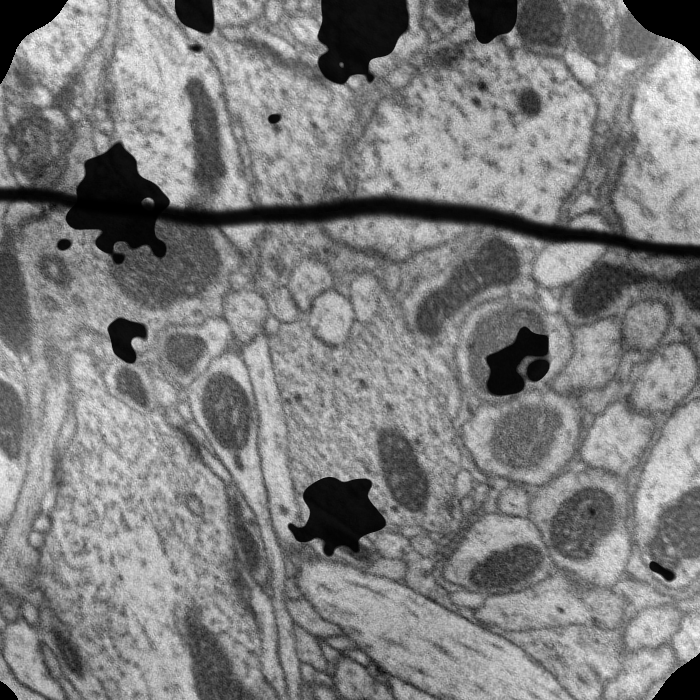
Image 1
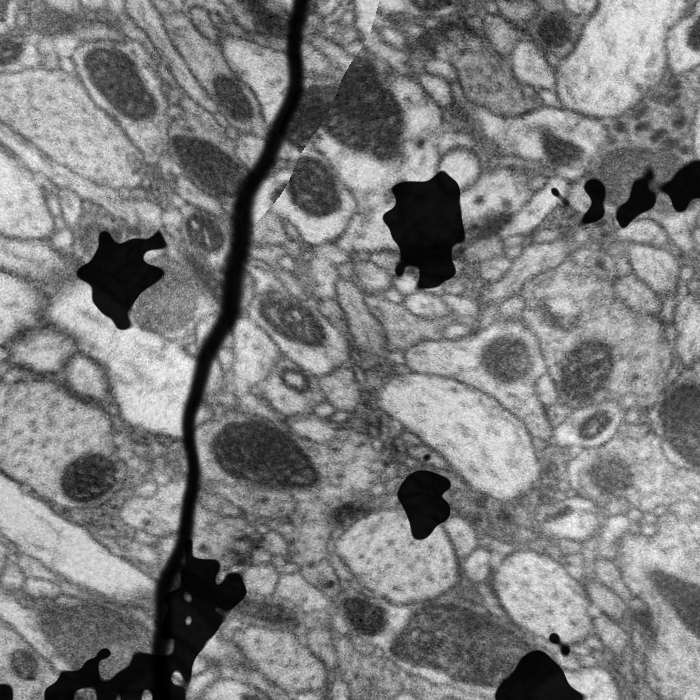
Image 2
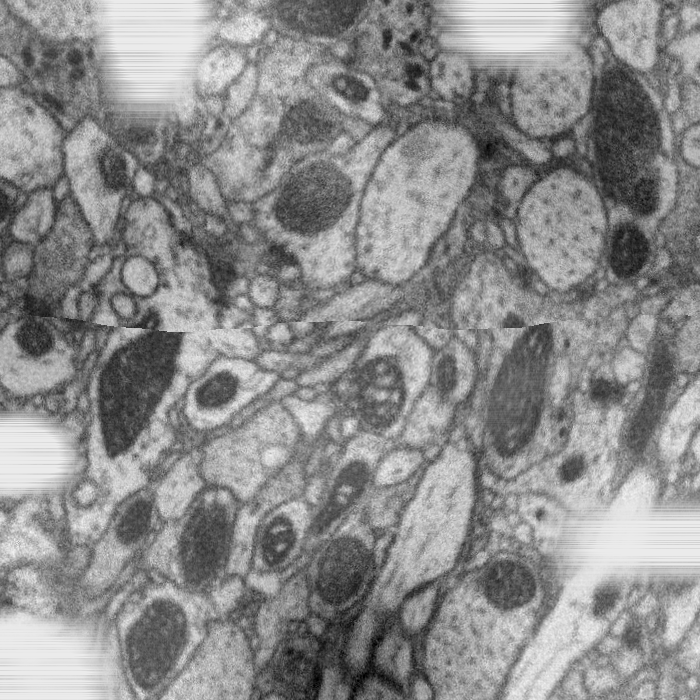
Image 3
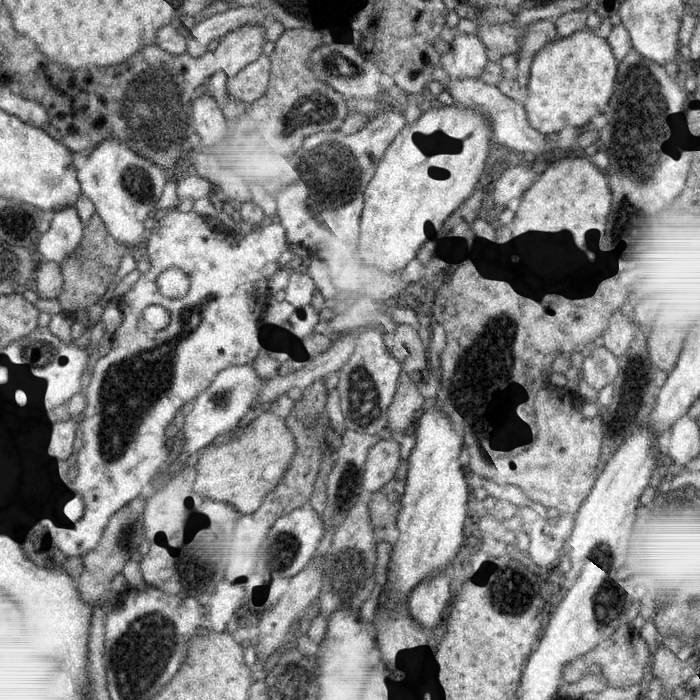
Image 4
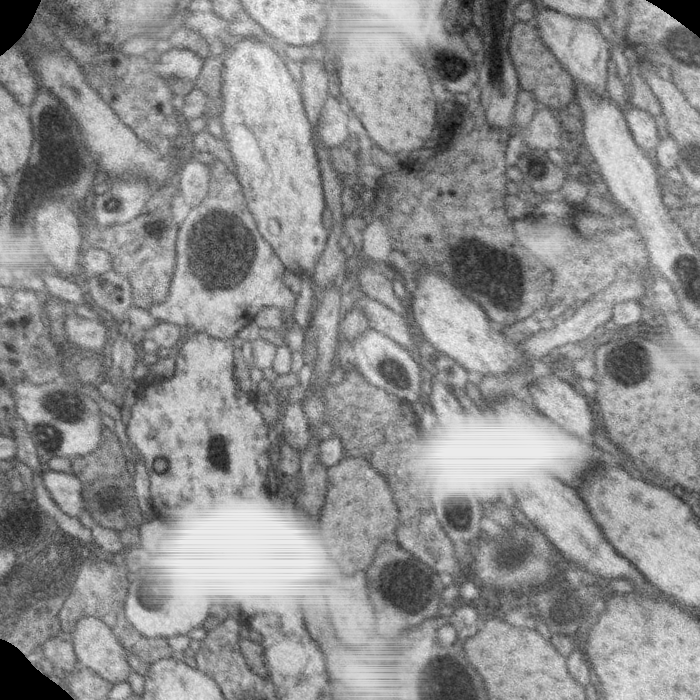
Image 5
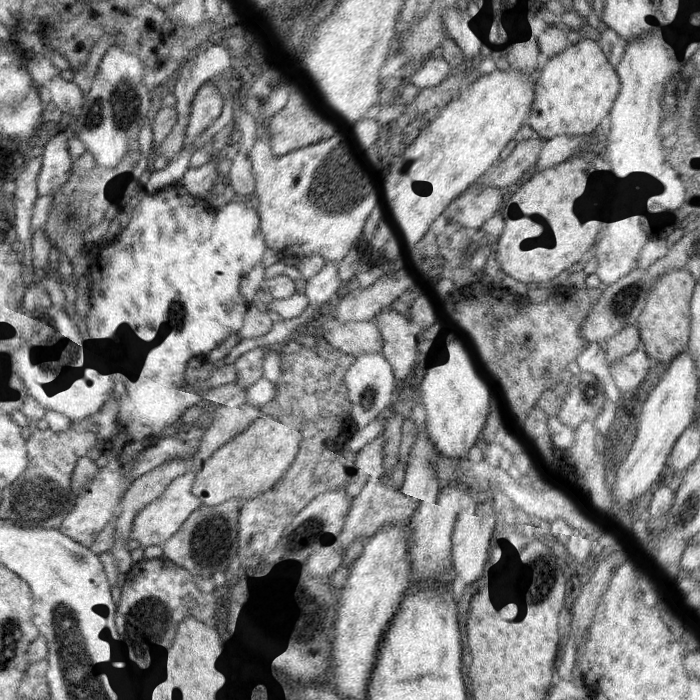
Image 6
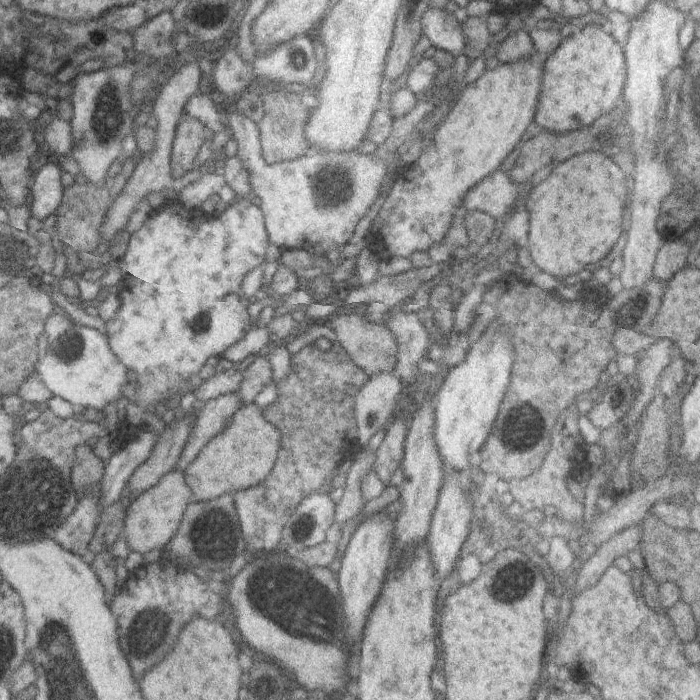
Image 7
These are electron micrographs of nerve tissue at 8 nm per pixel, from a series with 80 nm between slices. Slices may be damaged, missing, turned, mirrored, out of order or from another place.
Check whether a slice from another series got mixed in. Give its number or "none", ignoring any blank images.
1

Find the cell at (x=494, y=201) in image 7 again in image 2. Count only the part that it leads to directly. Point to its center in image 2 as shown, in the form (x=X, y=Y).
(x=460, y=535)

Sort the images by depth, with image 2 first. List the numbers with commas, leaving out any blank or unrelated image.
2, 3, 4, 5, 6, 7

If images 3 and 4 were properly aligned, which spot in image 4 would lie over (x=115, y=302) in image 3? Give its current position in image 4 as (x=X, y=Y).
(x=145, y=313)

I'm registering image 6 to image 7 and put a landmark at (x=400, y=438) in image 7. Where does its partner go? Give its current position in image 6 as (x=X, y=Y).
(x=399, y=418)

